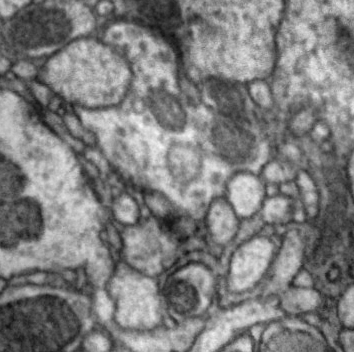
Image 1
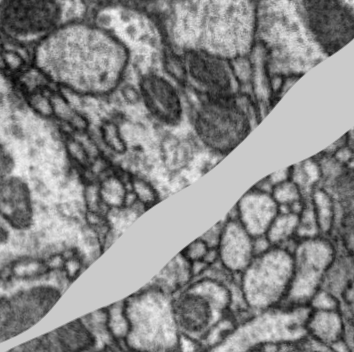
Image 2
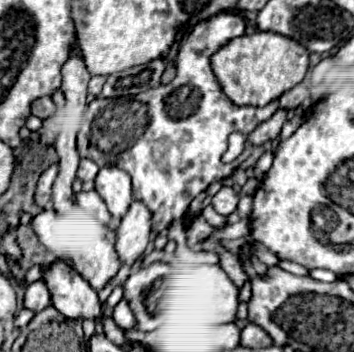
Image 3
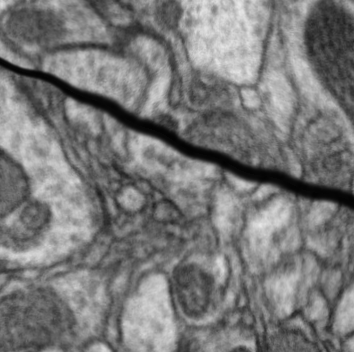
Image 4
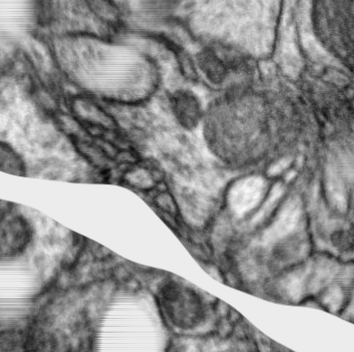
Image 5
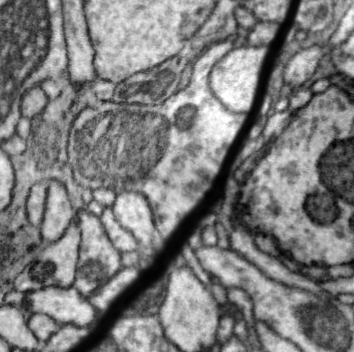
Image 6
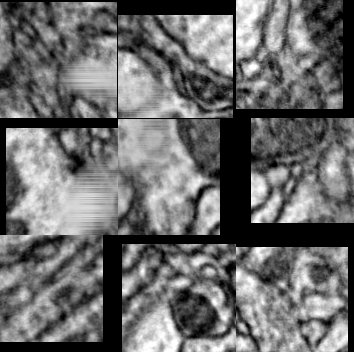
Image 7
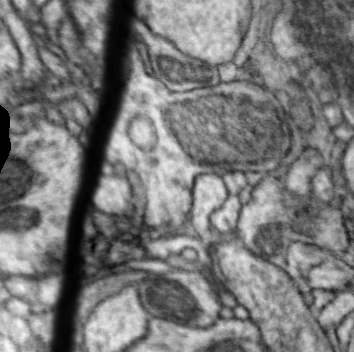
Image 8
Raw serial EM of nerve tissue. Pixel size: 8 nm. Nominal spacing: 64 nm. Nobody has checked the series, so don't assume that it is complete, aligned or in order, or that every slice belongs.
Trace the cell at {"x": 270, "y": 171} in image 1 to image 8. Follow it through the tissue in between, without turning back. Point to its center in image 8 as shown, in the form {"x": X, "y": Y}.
{"x": 235, "y": 181}

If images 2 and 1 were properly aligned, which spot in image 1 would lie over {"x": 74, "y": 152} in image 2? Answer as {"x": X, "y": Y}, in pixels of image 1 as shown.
{"x": 87, "y": 169}

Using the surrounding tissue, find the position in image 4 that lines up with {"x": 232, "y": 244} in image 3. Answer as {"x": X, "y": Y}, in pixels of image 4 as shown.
{"x": 123, "y": 249}

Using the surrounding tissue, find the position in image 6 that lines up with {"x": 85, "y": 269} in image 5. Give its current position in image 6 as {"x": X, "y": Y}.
{"x": 237, "y": 237}

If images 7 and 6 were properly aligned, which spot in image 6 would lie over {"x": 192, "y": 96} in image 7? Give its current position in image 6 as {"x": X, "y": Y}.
{"x": 170, "y": 90}

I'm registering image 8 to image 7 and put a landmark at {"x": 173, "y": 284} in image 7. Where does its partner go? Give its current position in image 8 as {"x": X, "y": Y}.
{"x": 145, "y": 267}

